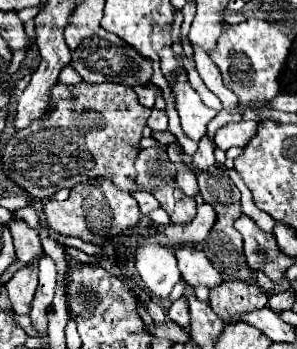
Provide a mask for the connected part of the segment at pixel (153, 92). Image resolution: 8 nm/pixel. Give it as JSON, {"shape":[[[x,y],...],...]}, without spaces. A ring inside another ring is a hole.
{"shape":[[[150,84],[150,86],[136,86],[136,88],[134,88],[134,92],[138,94],[138,102],[140,102],[142,106],[146,106],[146,108],[152,108],[152,106],[154,106],[156,96],[158,96],[158,94],[162,94],[162,92],[160,92],[160,88],[158,88],[158,86],[154,86],[154,84]]]}

